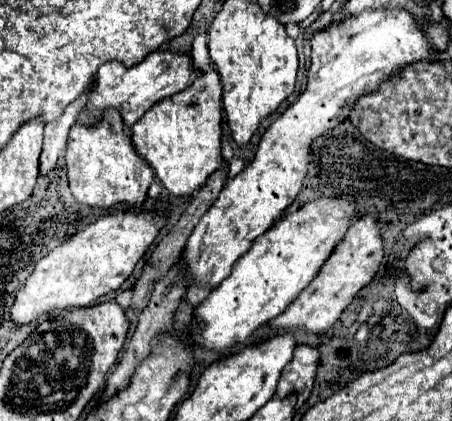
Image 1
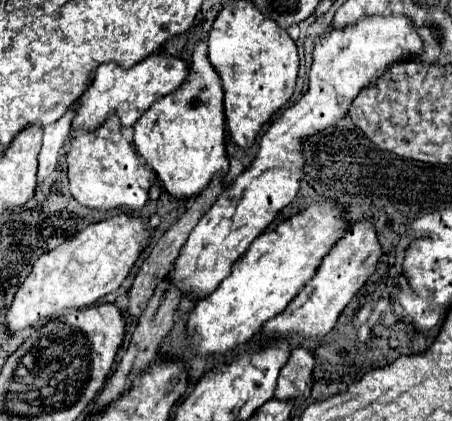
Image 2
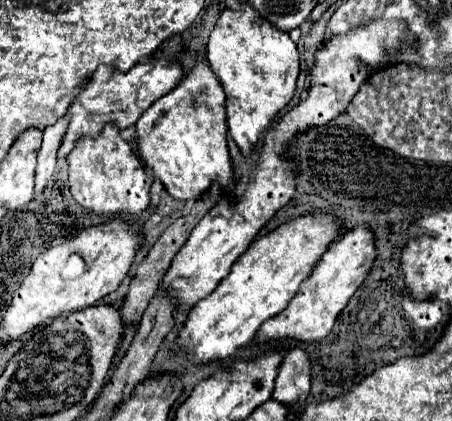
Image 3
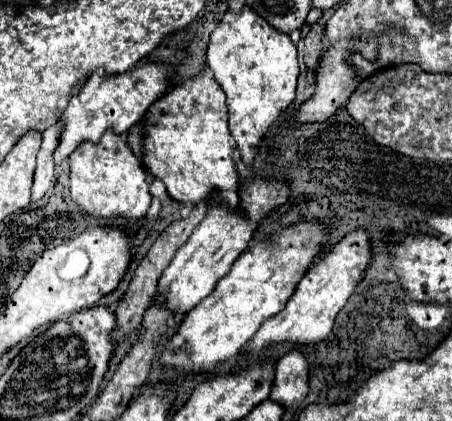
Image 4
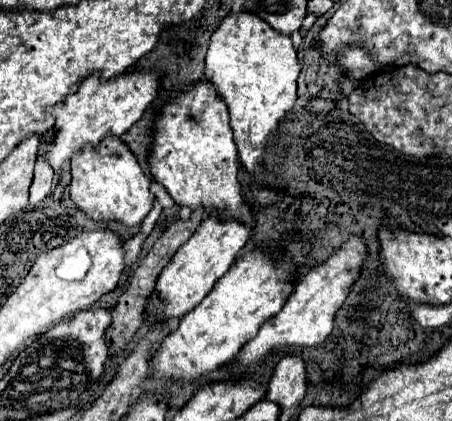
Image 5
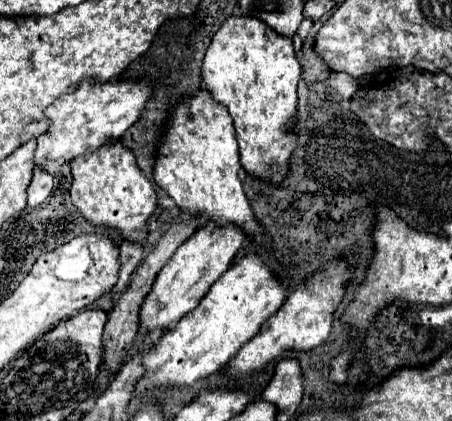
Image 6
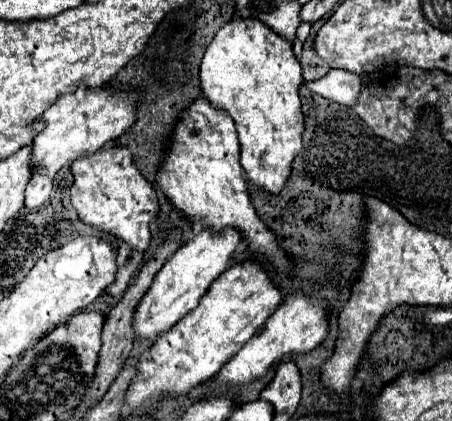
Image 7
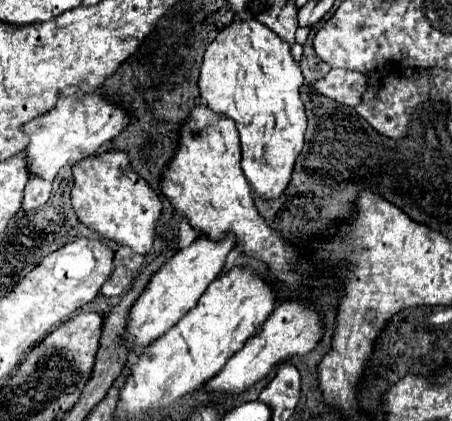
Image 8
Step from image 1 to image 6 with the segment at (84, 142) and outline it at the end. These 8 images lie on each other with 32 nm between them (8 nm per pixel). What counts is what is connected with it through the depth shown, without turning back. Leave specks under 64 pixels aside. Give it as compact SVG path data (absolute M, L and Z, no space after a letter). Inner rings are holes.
M108 140L96 152L84 152L84 156L72 160L70 166L72 204L84 214L84 218L96 226L120 230L128 240L146 242L148 234L144 232L144 226L158 204L158 196L150 180L138 168L134 154L120 140Z

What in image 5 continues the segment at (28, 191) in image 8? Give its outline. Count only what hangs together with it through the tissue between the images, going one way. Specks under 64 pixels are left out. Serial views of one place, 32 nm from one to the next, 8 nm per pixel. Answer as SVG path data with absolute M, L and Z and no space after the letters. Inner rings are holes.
M44 152L44 156L38 156L36 162L36 170L34 170L34 182L30 186L30 204L36 206L38 202L42 202L50 188L52 188L52 166L48 164L48 156Z

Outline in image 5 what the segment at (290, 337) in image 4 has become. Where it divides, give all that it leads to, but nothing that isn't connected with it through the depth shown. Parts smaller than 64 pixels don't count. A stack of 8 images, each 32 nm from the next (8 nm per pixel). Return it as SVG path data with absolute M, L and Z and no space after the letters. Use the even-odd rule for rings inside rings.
M350 236L340 250L336 250L332 256L328 256L322 264L310 268L310 272L298 282L292 296L284 304L284 308L268 318L258 334L240 350L238 362L242 366L250 366L254 362L260 362L266 358L274 348L280 346L296 346L296 348L308 348L324 342L328 334L332 332L334 316L340 310L340 306L346 302L354 282L360 278L360 270L366 260L366 244L362 236Z

